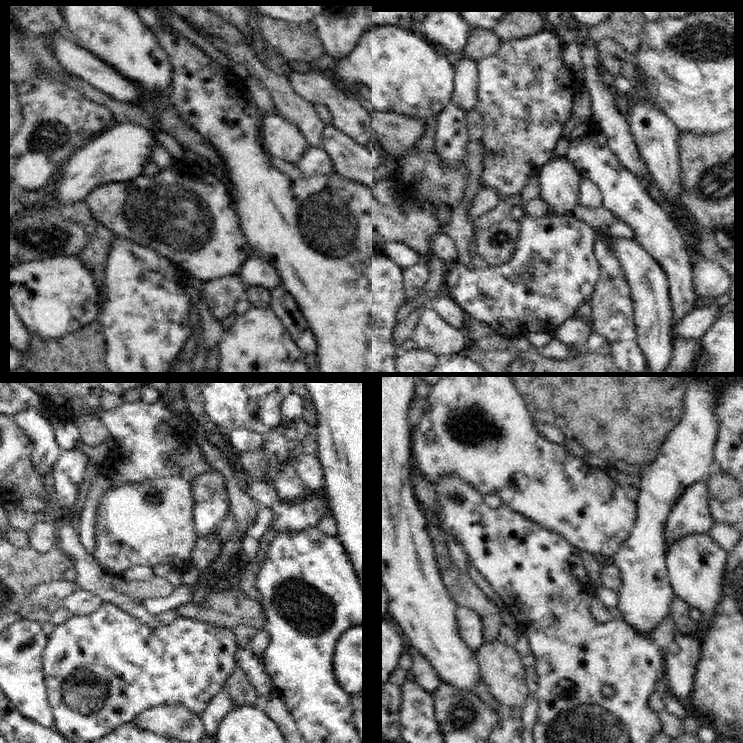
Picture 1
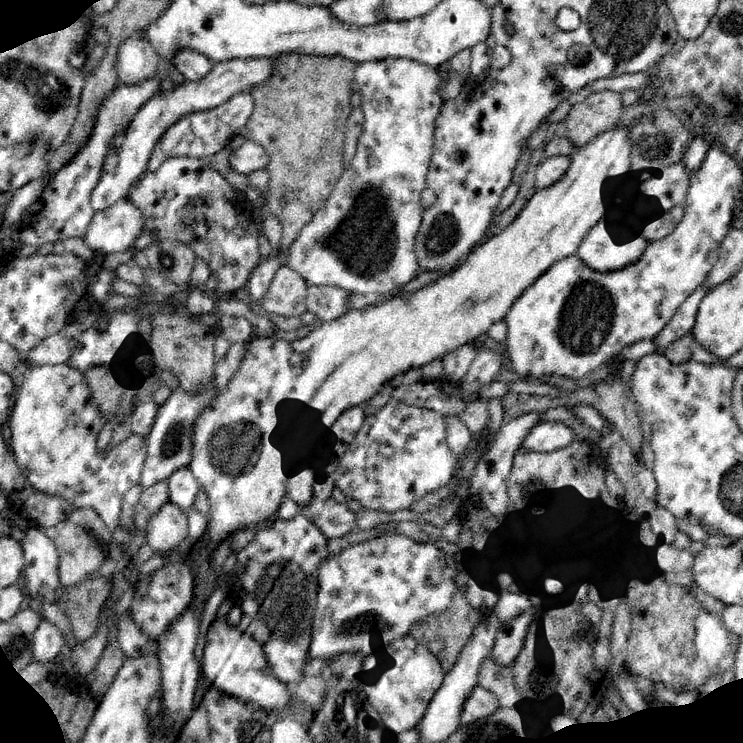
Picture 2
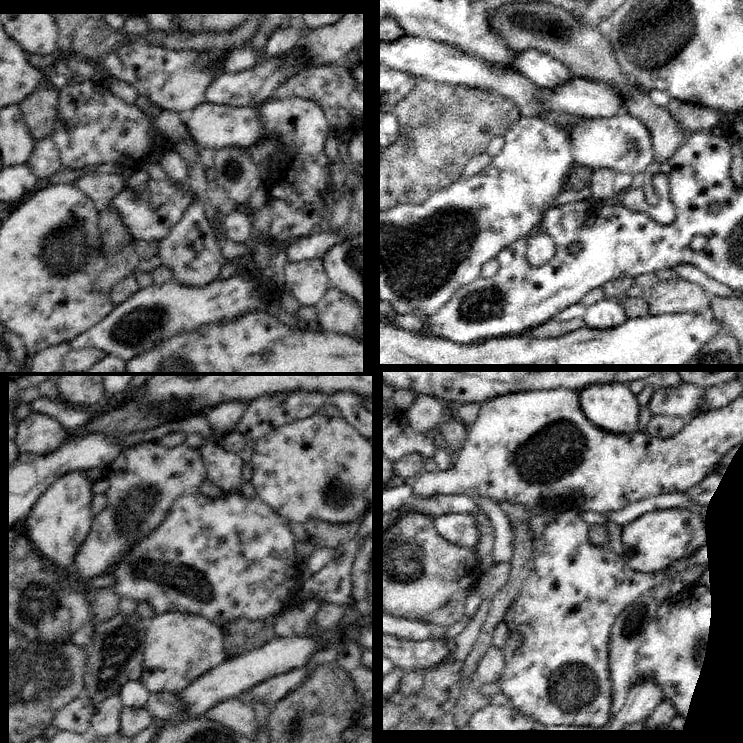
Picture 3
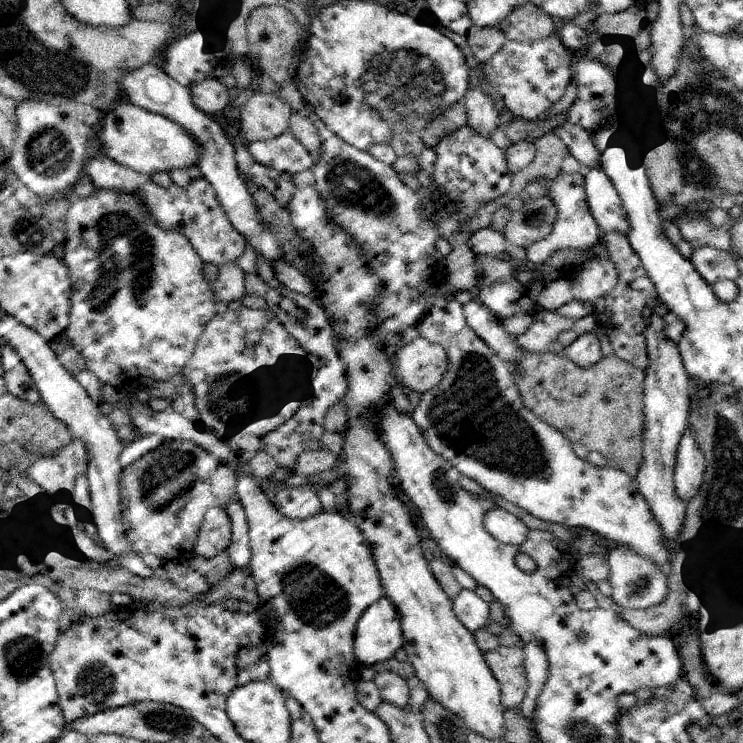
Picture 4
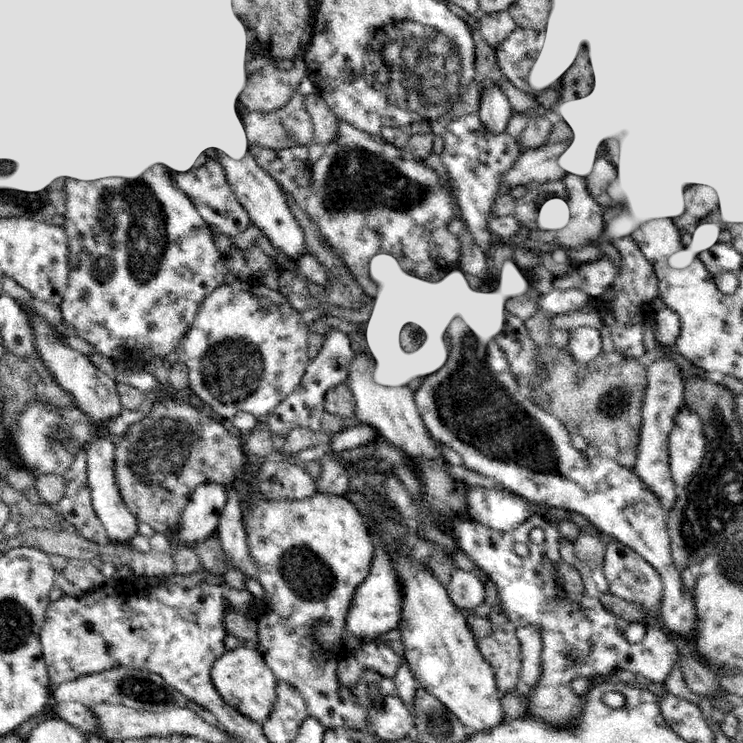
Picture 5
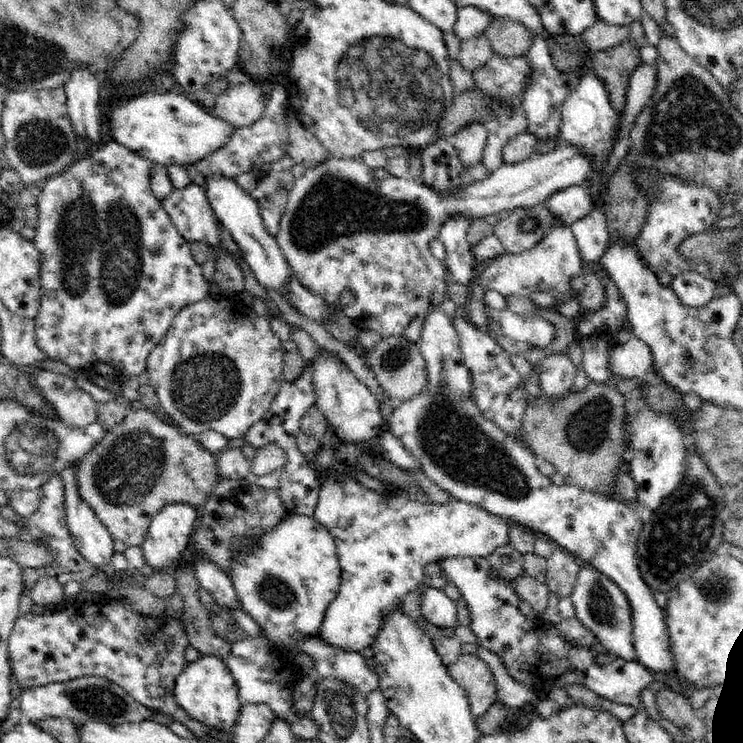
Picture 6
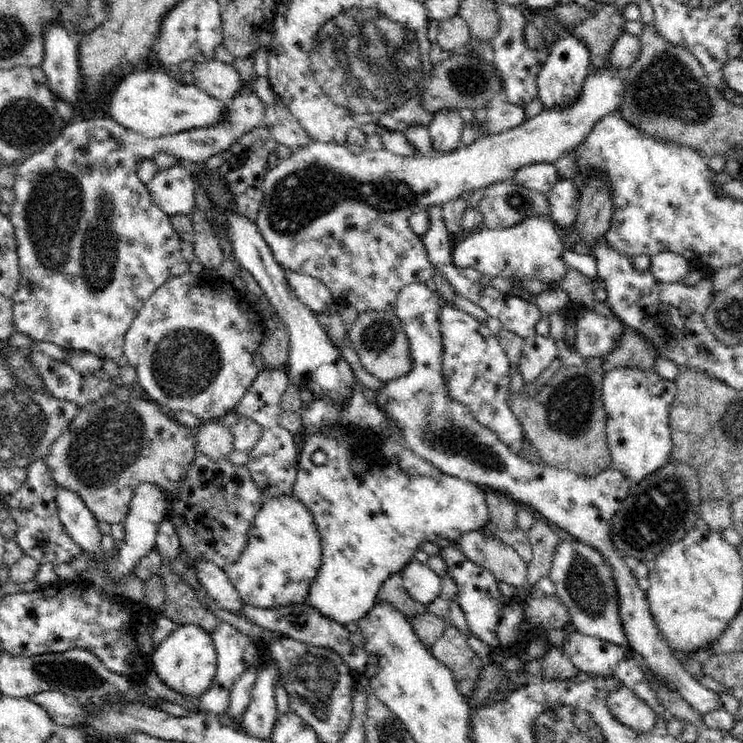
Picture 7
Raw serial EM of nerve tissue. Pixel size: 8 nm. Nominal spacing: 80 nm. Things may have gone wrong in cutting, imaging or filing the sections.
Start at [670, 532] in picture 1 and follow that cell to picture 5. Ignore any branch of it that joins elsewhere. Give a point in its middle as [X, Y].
[687, 444]

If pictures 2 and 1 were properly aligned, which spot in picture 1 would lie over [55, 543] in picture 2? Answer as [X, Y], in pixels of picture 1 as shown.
[304, 24]

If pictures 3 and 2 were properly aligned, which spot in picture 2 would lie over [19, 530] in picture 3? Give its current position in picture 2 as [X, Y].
[201, 686]

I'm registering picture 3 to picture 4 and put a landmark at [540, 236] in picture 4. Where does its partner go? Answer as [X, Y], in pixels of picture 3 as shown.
[250, 162]

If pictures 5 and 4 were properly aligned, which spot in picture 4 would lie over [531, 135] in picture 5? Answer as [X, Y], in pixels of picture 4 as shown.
[524, 150]

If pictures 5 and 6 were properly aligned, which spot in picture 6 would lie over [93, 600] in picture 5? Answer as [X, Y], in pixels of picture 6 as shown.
[61, 614]

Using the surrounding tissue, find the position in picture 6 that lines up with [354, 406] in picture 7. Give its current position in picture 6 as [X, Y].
[374, 430]

